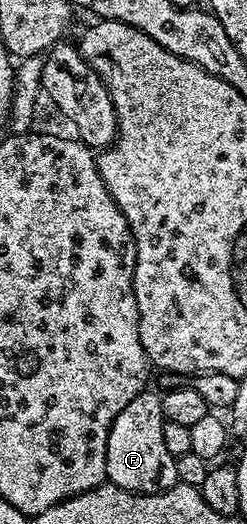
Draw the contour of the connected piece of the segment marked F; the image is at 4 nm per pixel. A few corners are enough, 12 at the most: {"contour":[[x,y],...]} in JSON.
{"contour":[[144,390],[113,418],[107,480],[142,496],[179,483],[163,397]]}

